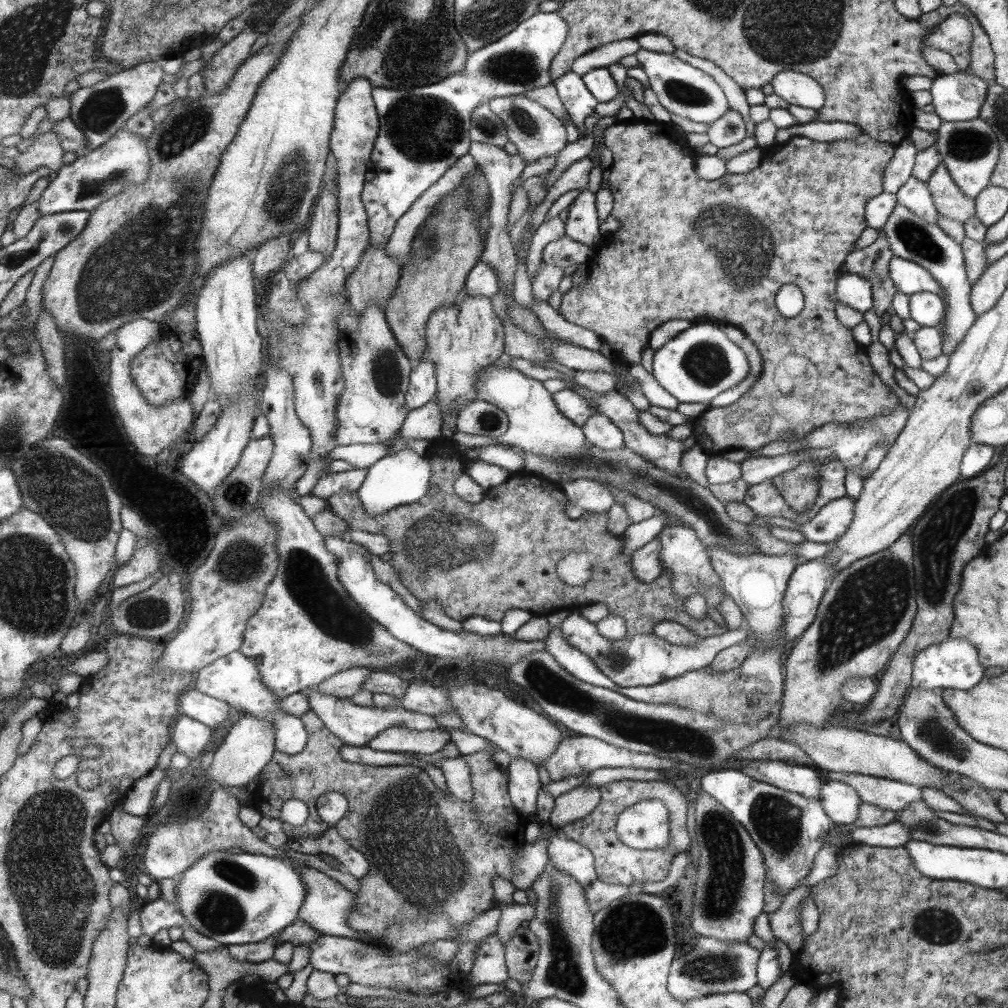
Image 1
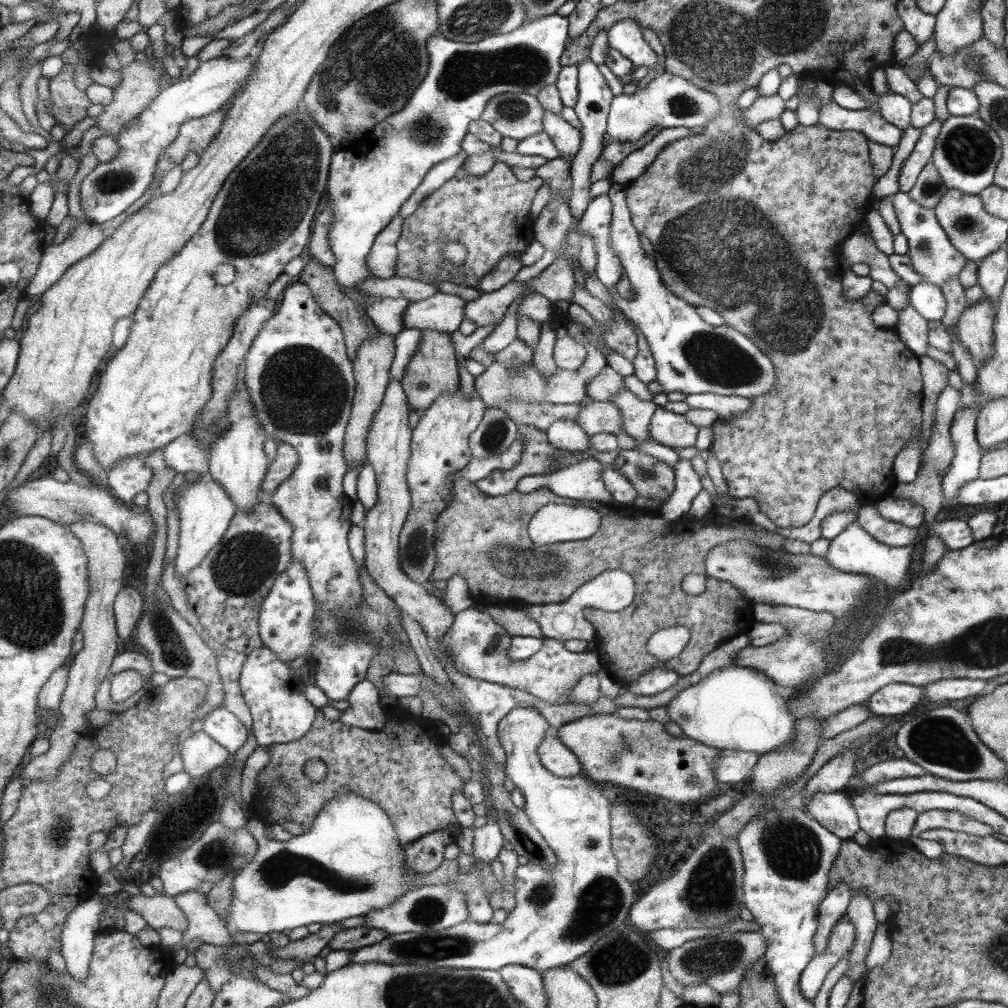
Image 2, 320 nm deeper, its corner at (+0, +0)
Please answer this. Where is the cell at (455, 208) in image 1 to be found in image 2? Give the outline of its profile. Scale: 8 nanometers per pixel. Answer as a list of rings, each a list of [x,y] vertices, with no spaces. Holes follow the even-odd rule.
[[[419,331],[421,341],[418,350],[405,367],[405,375],[400,384],[407,395],[409,411],[417,412],[429,408],[444,393],[452,394],[459,388],[459,369],[457,368],[456,350],[449,333],[437,331]]]

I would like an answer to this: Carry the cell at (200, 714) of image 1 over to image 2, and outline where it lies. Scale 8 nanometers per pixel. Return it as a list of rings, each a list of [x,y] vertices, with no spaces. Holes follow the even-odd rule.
[[[224,707],[211,710],[203,721],[202,731],[207,733],[217,744],[228,749],[233,756],[237,748],[245,742],[247,730],[231,712]]]

